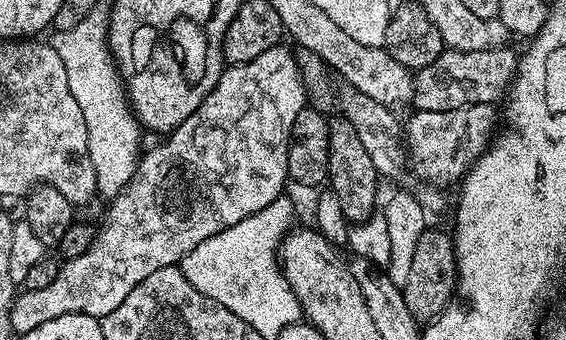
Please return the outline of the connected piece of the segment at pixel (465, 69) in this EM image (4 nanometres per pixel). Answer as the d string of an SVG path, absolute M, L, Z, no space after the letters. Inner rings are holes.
M498 48L485 51L442 49L441 55L435 60L431 60L431 64L427 64L422 70L418 70L413 74L412 105L418 110L426 110L427 112L447 112L455 108L474 106L480 102L496 103L496 98L499 97L498 99L500 99L508 91L517 73L519 54L518 51L515 52L509 49Z

